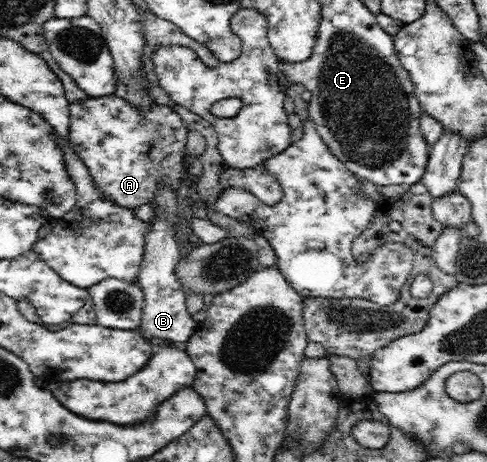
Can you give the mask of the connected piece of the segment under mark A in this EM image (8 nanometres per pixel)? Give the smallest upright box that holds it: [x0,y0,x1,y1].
[68,94,189,210]

